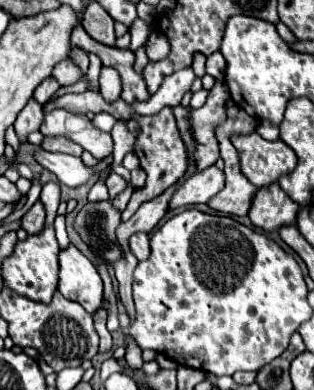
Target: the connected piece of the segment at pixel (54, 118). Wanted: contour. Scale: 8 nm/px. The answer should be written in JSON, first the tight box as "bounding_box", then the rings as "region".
{"bounding_box":[39,108,113,162],"region":[[[59,108],[45,114],[39,132],[45,137],[63,136],[65,134],[71,140],[75,140],[83,150],[97,156],[99,162],[113,152],[111,134],[93,128],[89,124],[87,116],[73,116],[71,112],[65,112],[65,110],[59,110]]]}

